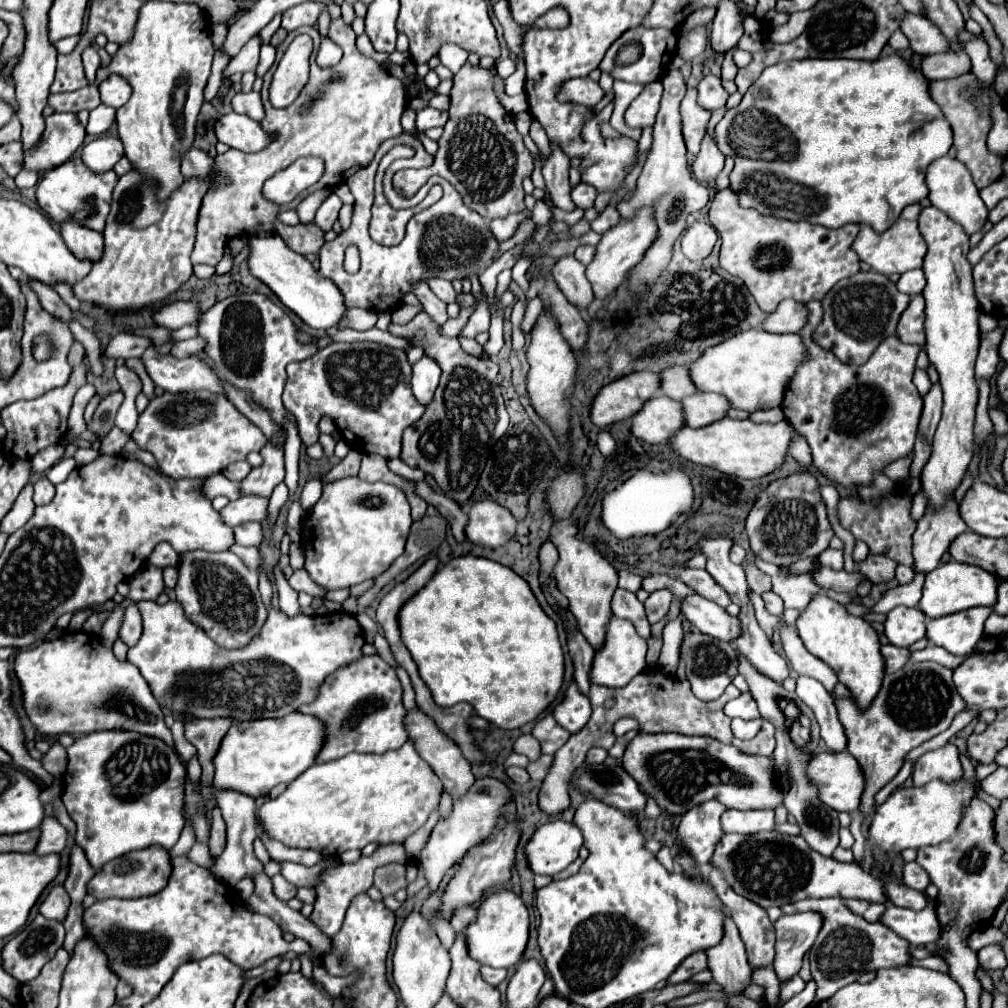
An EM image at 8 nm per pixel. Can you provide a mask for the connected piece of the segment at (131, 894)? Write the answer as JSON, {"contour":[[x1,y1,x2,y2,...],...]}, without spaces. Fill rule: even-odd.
{"contour":[[145,848,139,852,129,852,119,860,111,860,105,864,87,884,87,892,97,900,107,898,143,898,159,892,163,884,167,884,167,872,171,872,169,854,163,848]]}

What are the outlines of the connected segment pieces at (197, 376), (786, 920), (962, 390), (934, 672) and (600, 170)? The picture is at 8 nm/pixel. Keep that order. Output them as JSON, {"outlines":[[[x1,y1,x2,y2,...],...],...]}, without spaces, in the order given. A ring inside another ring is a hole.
{"outlines":[[[149,348,141,360,155,386,161,388,163,392,183,394,183,392,207,390,215,396,227,396,223,380,205,360,197,356,179,360,173,358,171,354,159,356,155,348]],[[803,912,781,916,775,922,777,932,777,946,775,946,775,972,779,982,787,982,793,978,803,964,805,952,813,946,817,932,819,932,819,914,817,912]],[[929,206,921,212,919,216,919,230,927,242,927,256,923,262,923,272,927,278,927,286,923,290,925,298,925,332,927,332,927,356,929,362,935,366,939,372,939,384,943,388,943,418,939,422,939,428,933,438,933,452,929,462,923,468,921,474,921,484,927,492,927,502,941,506,947,498,947,494,955,492,959,486,971,458,973,458,973,422,975,422,975,406,977,406,977,380,975,380,975,360,977,360,977,348,979,348,979,302,975,298,975,286,973,286,973,276,971,276,971,264,967,260,969,254,969,236,963,232,959,224,949,220,943,212,937,208]],[[911,662,911,664,905,664,899,672,895,674,887,674,883,678,883,686,879,690,879,694,875,696,873,704,865,710,865,712,859,712,853,704,851,698,843,698,843,700,835,700,835,706,839,710,839,720,845,728,845,734,847,734,847,752,859,762,861,770,863,770,863,776,865,776,865,790,863,790,863,796,861,796,861,804,859,804,859,812,863,814,863,830,867,832,869,826,871,826,871,818,875,814,875,794,891,780,895,778,895,774,899,772,901,764,903,764,903,758,909,750,921,746,923,742,935,738,937,734,945,732,953,718,965,708,963,700,959,700,959,694,955,692,955,686,953,686,953,680,951,680,951,674,953,670,937,664,937,662]],[[631,138,605,140,603,158,585,170,581,174,581,180,587,184,593,184,597,192,617,188,625,180,625,168,631,164,635,156,635,148,637,148,637,142]]]}

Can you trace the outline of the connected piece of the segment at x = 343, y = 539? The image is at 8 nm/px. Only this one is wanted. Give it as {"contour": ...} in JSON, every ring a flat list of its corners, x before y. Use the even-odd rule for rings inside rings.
{"contour":[[359,478,325,484,323,496,303,524,303,546,307,544,305,570,327,590,351,588,377,578,403,554,411,522,409,502,397,486,385,482,369,484]]}

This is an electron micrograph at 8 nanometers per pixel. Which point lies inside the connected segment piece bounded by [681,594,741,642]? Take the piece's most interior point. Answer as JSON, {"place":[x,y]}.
{"place":[707,617]}

